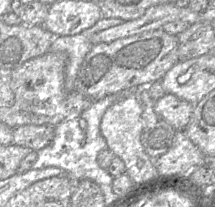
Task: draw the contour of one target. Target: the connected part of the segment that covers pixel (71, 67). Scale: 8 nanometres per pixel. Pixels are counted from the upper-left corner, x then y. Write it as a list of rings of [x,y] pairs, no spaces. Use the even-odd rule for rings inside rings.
[[[101,18],[92,27],[73,36],[54,37],[49,51],[66,53],[65,89],[68,92],[76,90],[76,78],[79,69],[92,48],[91,37],[100,31],[120,25],[125,21],[119,18]]]

